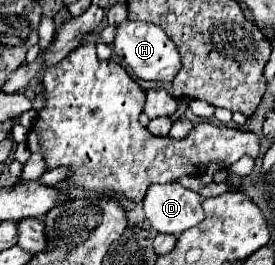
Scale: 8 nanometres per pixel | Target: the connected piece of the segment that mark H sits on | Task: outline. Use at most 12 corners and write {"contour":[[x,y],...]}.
{"contour":[[122,21],[114,51],[138,79],[170,83],[176,45],[152,23]]}

